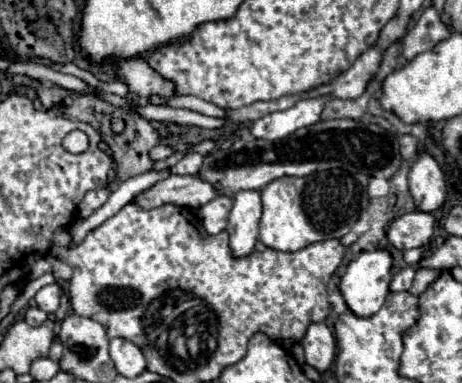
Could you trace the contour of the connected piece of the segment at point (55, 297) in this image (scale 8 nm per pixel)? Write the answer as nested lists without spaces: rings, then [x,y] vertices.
[[[49,284],[49,286],[43,286],[37,294],[35,294],[35,304],[53,314],[57,308],[59,308],[59,300],[61,300],[61,288],[57,284]]]

